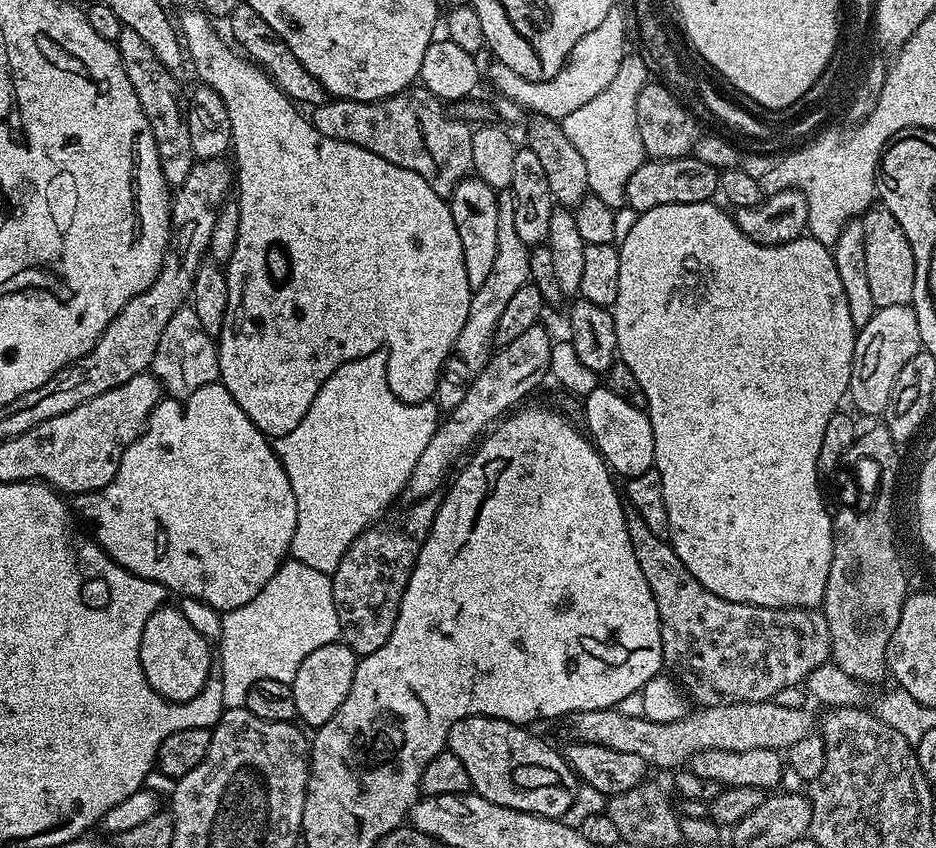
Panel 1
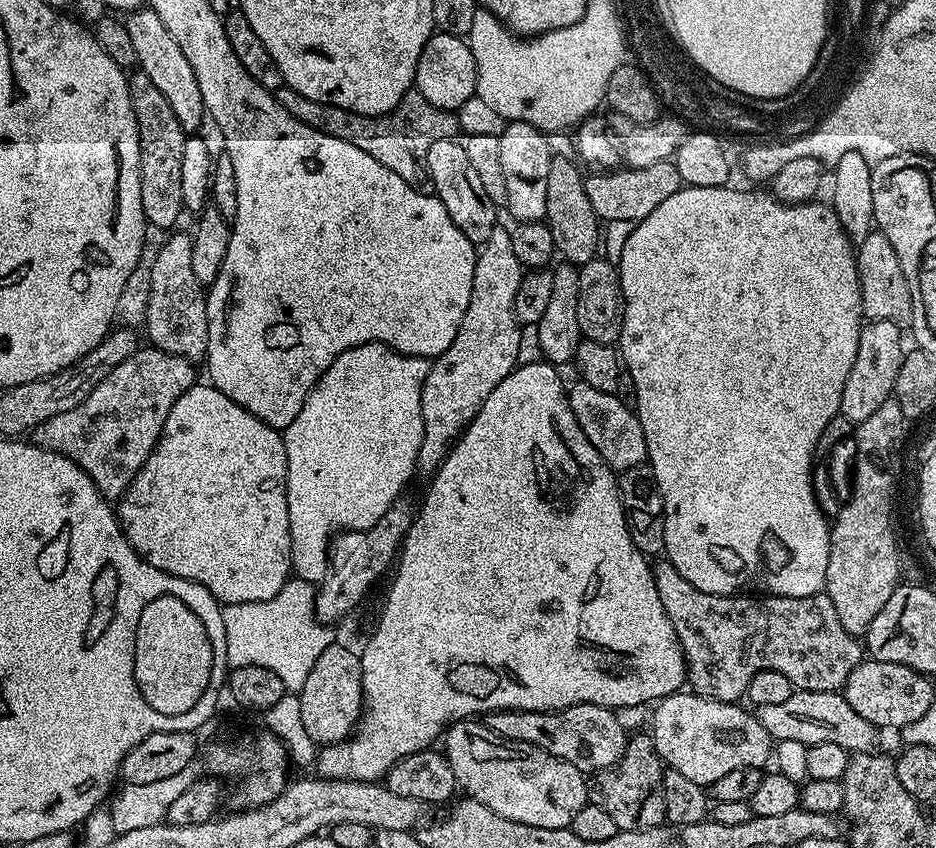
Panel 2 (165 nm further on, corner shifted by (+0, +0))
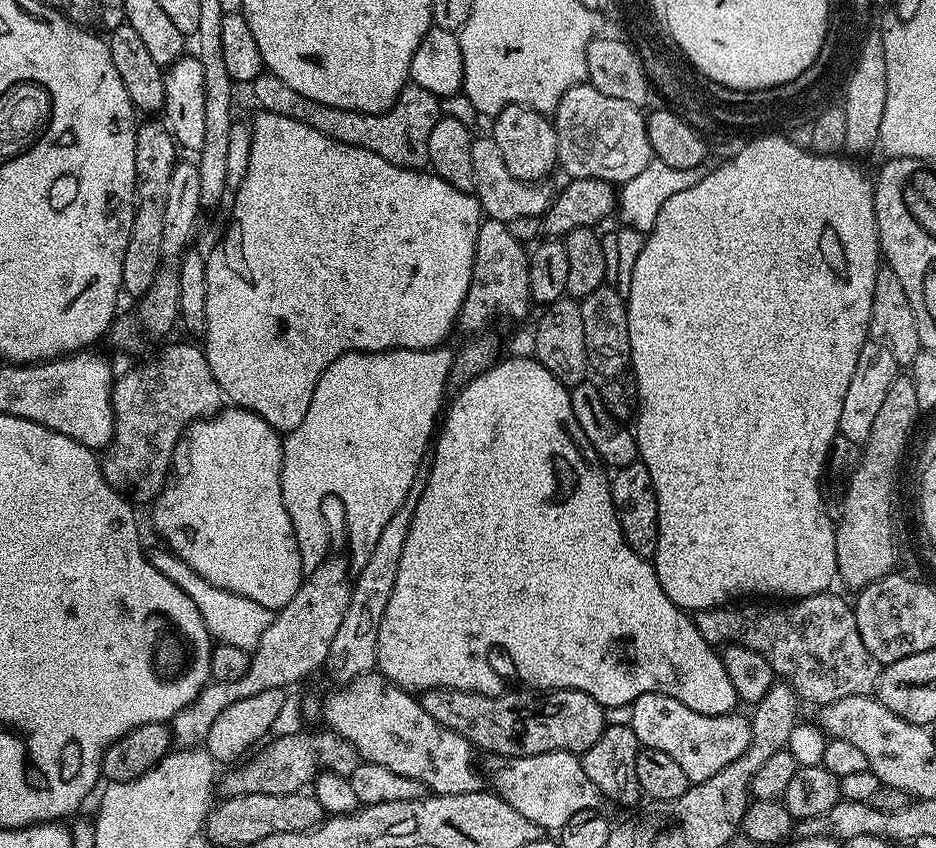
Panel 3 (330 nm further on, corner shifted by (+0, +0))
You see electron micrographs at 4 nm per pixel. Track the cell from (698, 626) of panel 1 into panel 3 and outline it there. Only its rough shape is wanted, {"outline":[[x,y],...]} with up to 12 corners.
{"outline":[[835,591],[695,613],[805,705],[875,693],[882,666]]}

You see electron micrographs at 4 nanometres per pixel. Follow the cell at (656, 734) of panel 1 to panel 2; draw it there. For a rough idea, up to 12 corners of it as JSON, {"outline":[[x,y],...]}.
{"outline":[[840,692],[756,708],[773,741],[871,752],[877,728]]}

